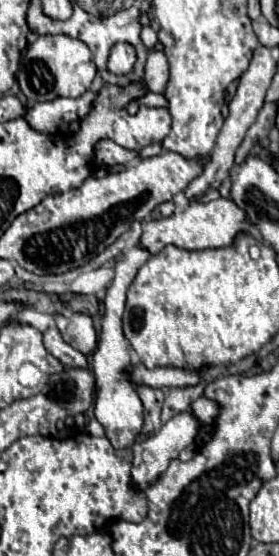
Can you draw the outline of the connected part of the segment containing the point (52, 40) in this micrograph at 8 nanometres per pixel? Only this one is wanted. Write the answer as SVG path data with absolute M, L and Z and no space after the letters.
M39 35L23 57L17 83L27 99L53 101L55 97L81 97L91 87L95 73L97 69L91 51L83 41L69 35Z

